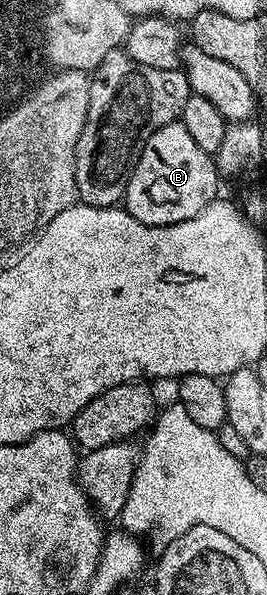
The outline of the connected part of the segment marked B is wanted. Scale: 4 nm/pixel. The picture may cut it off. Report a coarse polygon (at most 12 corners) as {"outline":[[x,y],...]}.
{"outline":[[175,121],[148,137],[124,207],[153,227],[219,194],[213,155]]}

